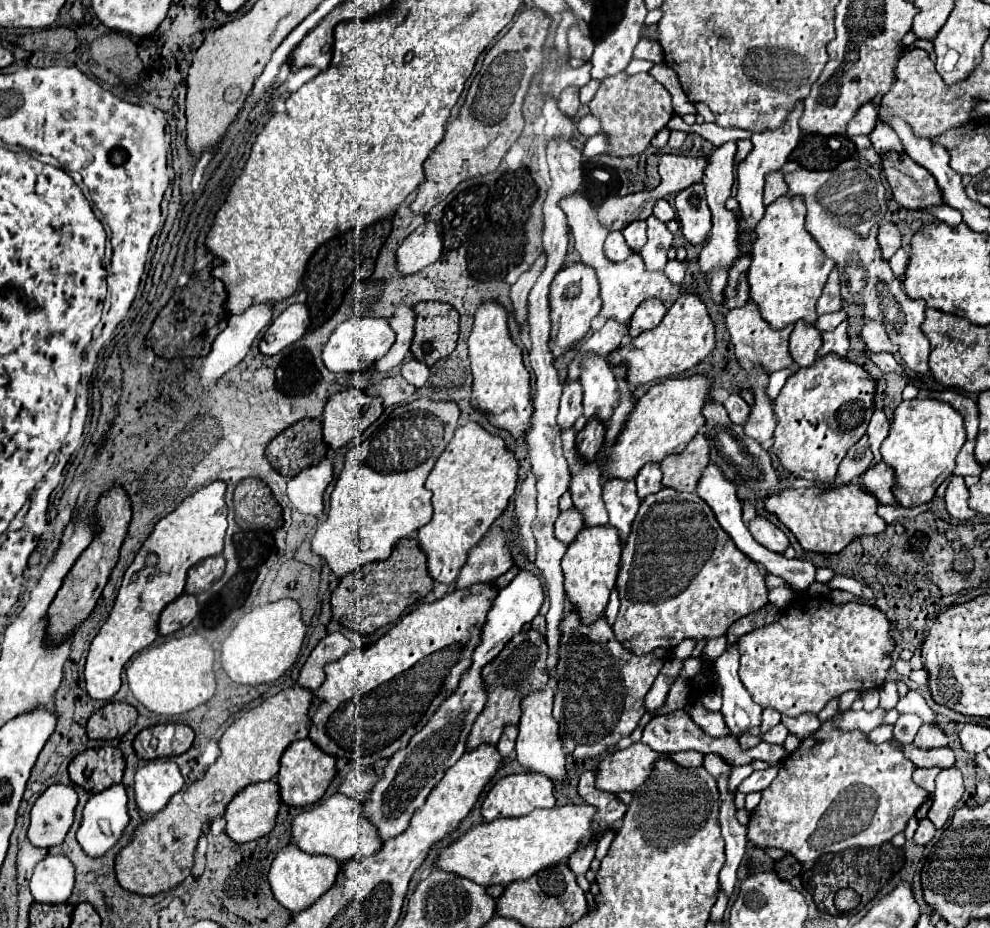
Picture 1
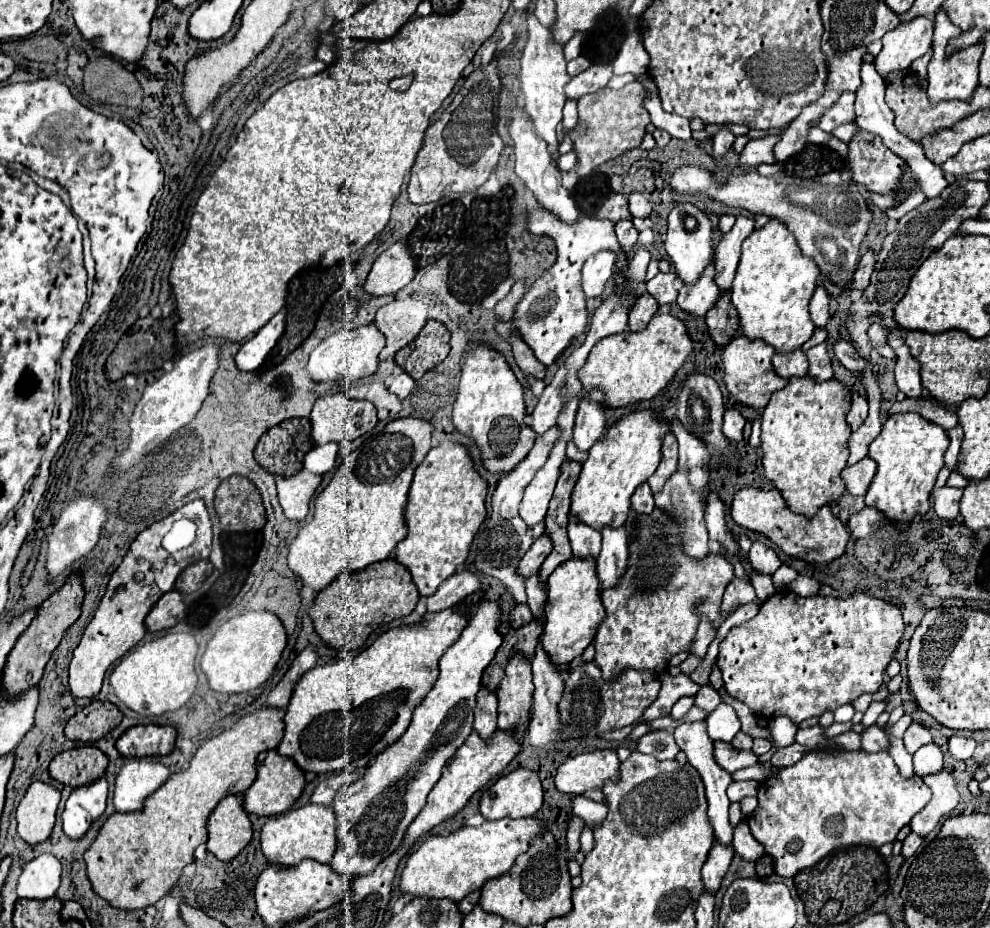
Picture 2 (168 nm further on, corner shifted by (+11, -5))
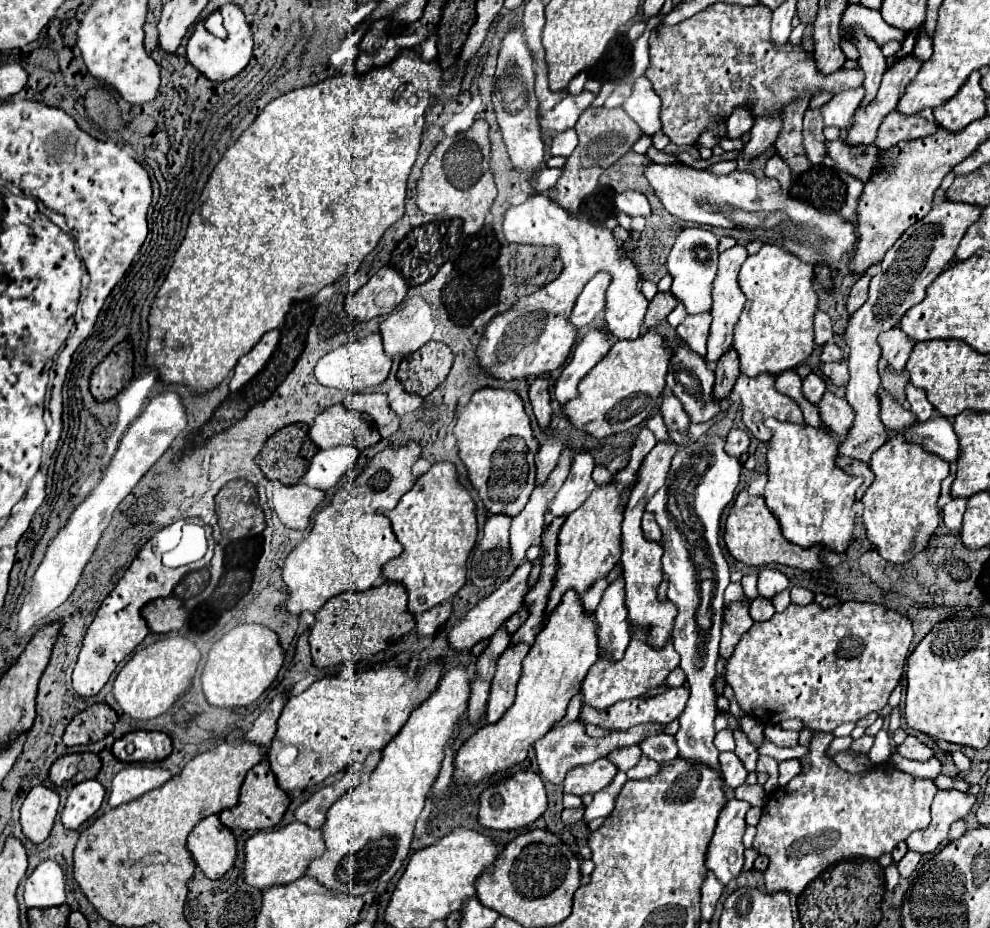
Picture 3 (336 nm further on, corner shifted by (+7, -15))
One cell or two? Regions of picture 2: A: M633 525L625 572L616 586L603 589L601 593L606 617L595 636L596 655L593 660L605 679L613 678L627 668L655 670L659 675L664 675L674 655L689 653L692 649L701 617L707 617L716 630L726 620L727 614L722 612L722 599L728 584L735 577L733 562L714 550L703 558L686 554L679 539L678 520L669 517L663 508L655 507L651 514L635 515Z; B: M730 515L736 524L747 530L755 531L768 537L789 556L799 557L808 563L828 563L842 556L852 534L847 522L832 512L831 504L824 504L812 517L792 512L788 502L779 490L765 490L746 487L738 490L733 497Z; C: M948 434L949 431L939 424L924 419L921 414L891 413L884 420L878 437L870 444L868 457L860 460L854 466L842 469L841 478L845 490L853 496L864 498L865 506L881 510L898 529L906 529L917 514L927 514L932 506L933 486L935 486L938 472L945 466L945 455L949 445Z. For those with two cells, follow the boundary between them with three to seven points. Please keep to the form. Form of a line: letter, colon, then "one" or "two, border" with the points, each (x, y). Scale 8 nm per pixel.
A: one
B: one
C: two, border (868, 457), (876, 464), (876, 470), (864, 497)

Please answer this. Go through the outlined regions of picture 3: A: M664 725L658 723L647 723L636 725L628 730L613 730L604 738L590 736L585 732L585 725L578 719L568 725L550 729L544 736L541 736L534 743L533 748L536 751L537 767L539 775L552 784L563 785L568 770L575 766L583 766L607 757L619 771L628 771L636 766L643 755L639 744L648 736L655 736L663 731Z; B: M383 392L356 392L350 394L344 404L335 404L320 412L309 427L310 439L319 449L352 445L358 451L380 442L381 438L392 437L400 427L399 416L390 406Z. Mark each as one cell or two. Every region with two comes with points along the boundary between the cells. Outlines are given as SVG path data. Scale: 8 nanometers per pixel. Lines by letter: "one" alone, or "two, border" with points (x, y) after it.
A: two, border (638, 745), (632, 744), (614, 749), (607, 756)
B: two, border (343, 405), (353, 411), (366, 414), (381, 437)

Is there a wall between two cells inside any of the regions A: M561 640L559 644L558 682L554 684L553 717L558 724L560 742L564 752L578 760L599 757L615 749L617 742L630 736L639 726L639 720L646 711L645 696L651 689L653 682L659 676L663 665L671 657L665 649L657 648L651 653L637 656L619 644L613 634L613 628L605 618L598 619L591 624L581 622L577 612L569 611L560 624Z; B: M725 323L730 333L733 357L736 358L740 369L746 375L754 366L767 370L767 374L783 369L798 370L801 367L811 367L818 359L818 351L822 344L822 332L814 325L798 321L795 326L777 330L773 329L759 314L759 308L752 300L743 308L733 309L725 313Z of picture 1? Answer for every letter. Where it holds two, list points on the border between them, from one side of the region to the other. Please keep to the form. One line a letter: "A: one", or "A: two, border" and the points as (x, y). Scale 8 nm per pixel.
A: one
B: two, border (794, 326), (789, 336), (788, 352), (798, 367)

